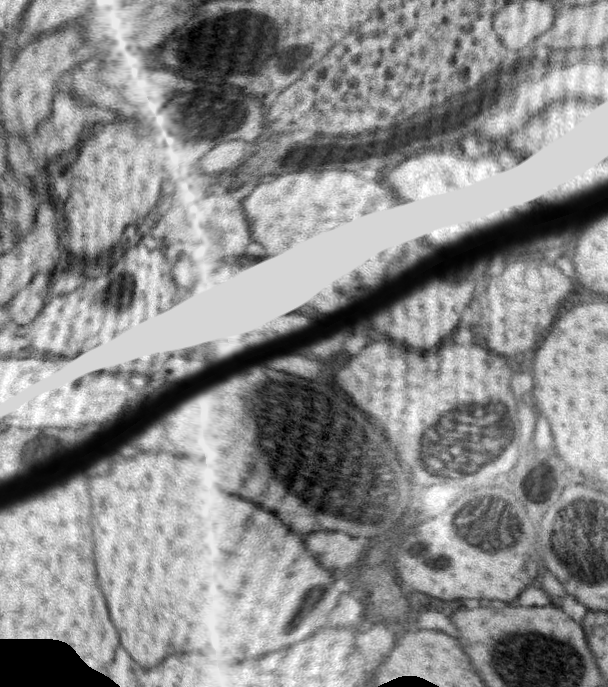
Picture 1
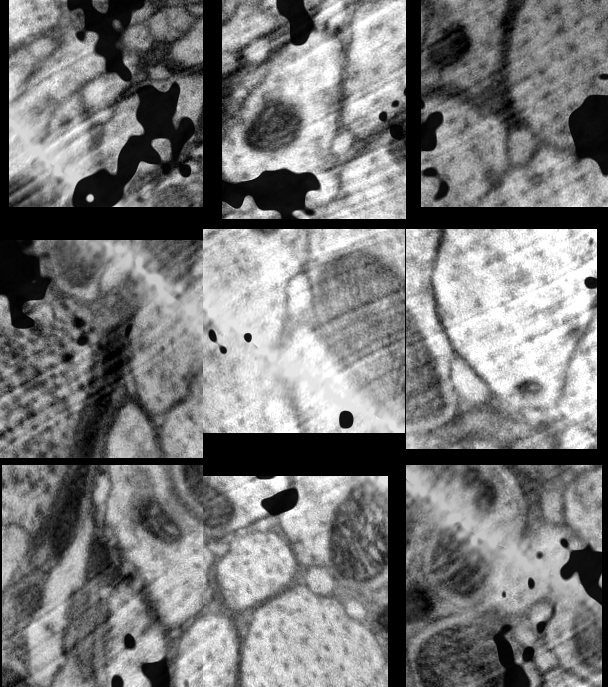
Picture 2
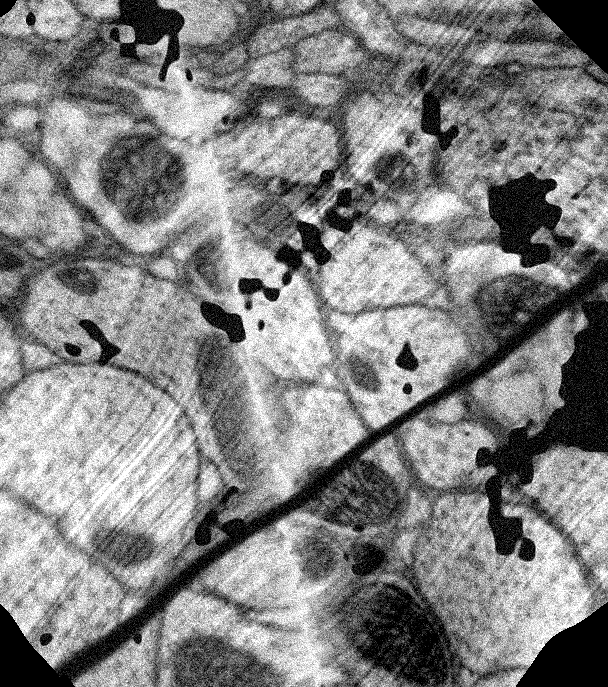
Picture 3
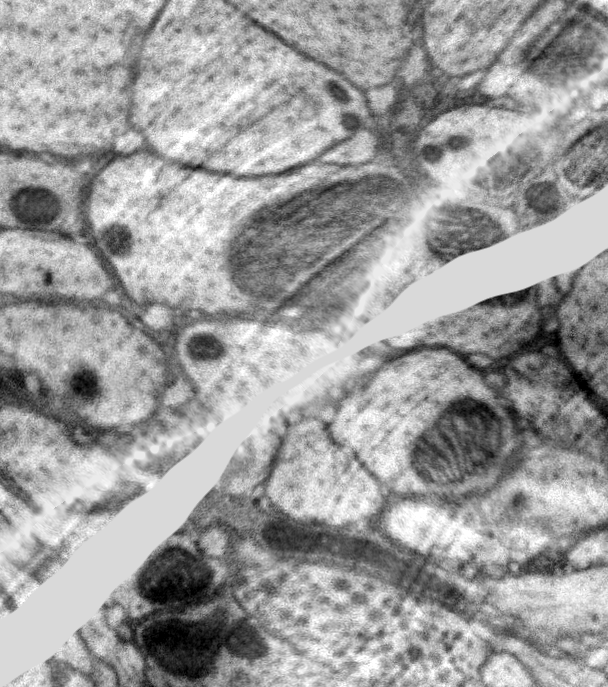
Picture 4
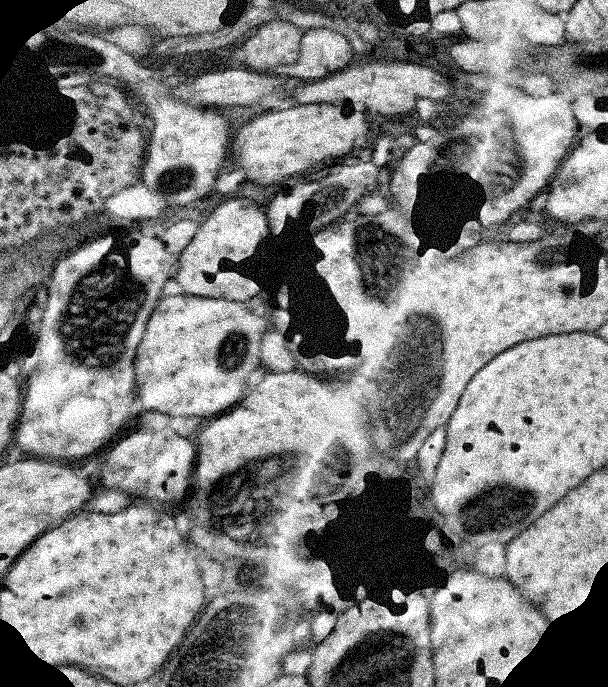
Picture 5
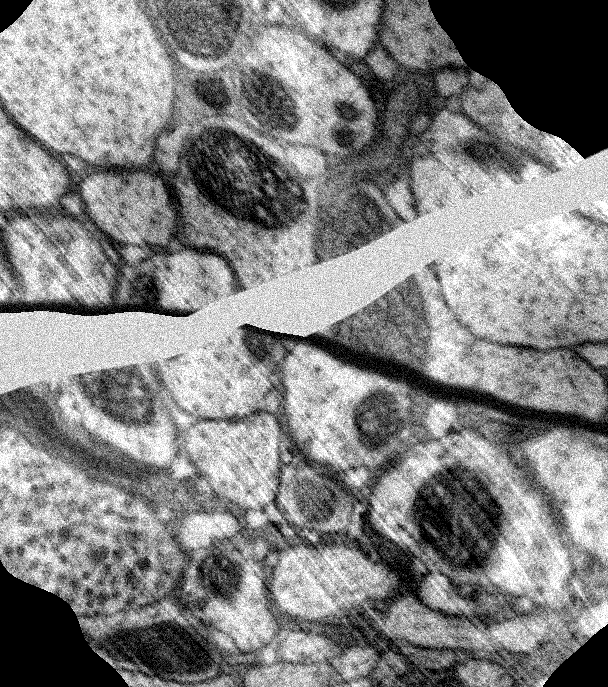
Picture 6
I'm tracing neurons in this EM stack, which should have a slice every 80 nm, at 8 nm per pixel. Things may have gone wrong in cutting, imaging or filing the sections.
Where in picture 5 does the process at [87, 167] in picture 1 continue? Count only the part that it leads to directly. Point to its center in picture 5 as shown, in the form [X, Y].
[278, 146]

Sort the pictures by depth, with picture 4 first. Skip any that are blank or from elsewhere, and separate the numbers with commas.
4, 1, 2, 6, 3, 5

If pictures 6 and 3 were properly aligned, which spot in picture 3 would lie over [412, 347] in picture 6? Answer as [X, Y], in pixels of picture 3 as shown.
[218, 387]

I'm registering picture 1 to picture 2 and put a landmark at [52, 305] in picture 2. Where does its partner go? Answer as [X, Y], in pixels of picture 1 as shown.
[286, 93]

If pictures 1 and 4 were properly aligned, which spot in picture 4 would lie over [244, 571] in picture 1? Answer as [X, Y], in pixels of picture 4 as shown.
[277, 126]

